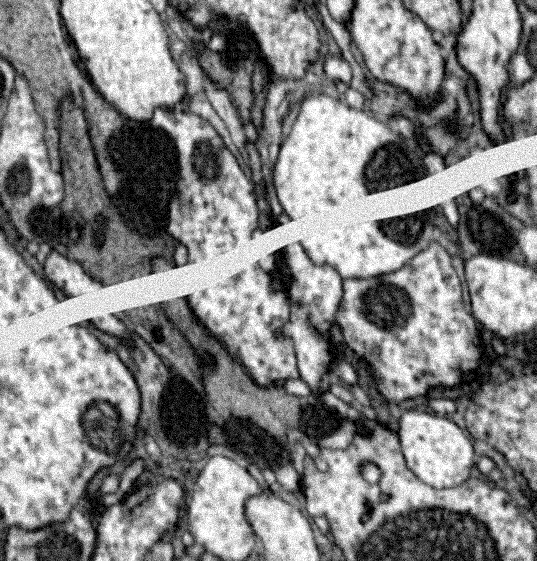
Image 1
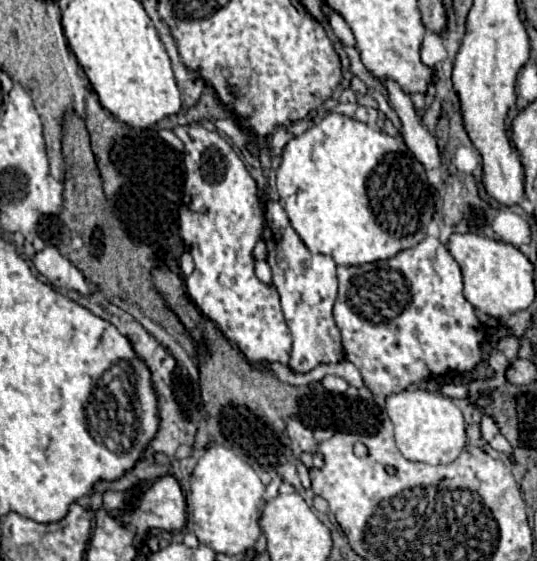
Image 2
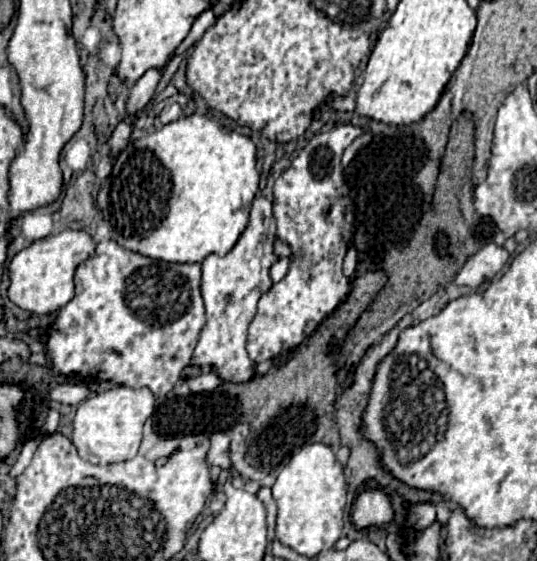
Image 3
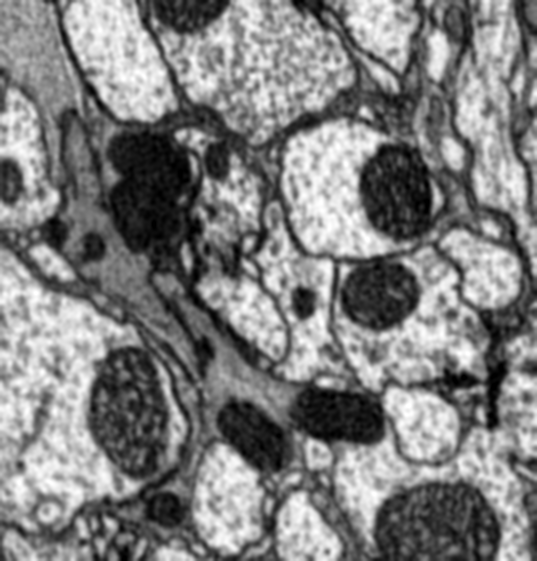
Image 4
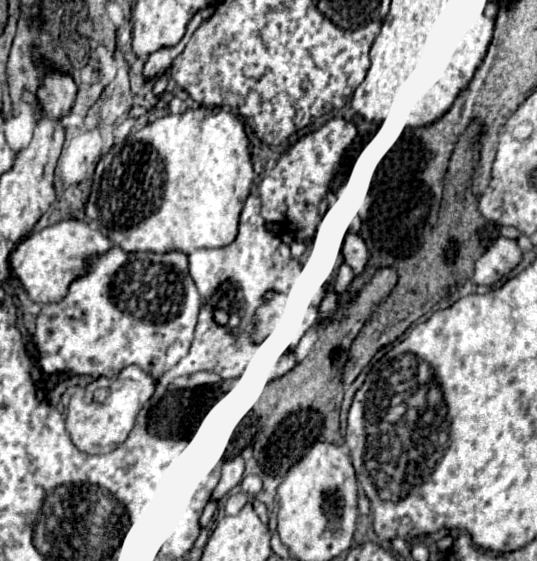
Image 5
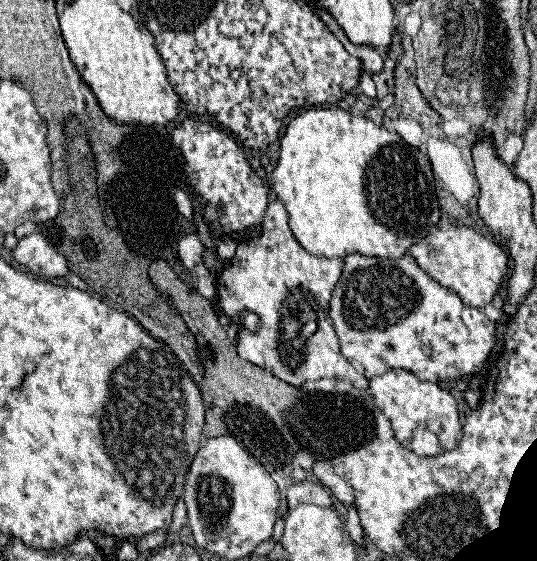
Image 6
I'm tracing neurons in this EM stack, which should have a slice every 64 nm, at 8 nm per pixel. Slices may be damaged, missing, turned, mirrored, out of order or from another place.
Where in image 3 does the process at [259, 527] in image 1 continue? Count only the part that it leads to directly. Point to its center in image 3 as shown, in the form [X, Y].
[236, 540]

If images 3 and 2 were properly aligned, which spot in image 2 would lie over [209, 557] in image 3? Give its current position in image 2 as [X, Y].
[327, 557]

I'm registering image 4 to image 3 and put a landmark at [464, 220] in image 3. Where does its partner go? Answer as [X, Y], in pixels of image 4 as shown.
[72, 220]

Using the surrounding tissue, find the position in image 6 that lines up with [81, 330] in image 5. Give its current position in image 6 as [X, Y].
[446, 335]

